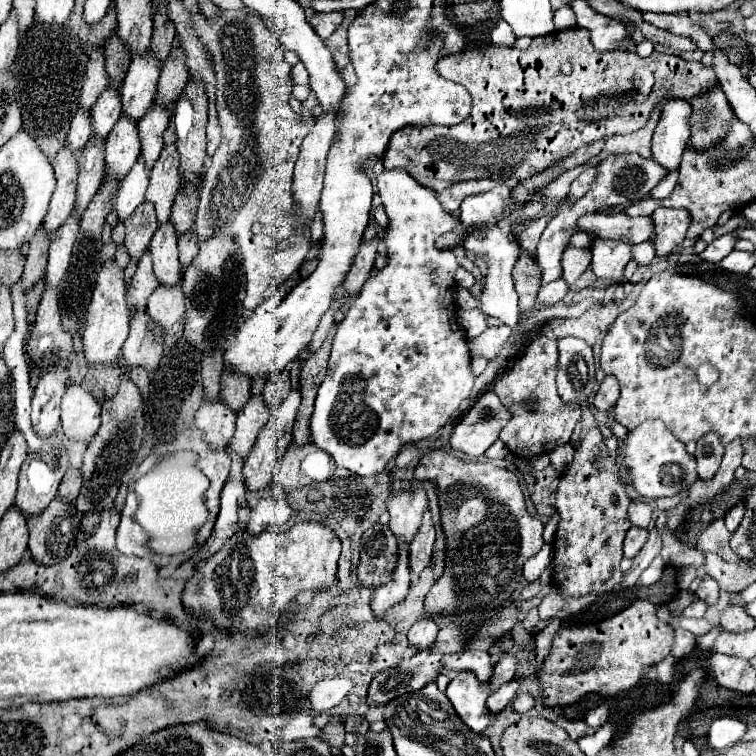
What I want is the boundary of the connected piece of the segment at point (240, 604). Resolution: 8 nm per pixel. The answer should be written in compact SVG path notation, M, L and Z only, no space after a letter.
M298 522L286 532L248 534L246 530L238 530L222 544L222 548L214 556L200 560L196 564L194 576L186 582L186 588L182 592L182 602L194 614L210 616L214 624L224 632L230 628L238 628L238 630L246 628L246 630L254 630L256 634L262 634L268 628L276 626L282 614L290 612L288 606L298 592L304 590L314 592L334 582L340 548L342 544L340 538L334 534L334 530L320 522Z

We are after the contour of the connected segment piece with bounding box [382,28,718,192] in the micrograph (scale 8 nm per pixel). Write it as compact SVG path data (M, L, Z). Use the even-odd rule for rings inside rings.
M570 28L534 38L526 50L500 46L462 50L442 58L436 68L446 80L464 84L464 88L468 88L472 96L470 118L458 126L408 126L406 130L398 130L398 134L394 134L390 140L382 160L384 168L404 168L422 186L434 192L442 192L448 188L446 184L462 180L526 180L538 174L542 168L552 166L560 158L566 158L584 144L592 144L614 134L630 134L642 128L650 112L664 98L692 98L702 94L702 90L714 90L714 86L718 86L712 66L704 66L702 62L686 62L656 50L648 58L640 58L636 52L626 50L598 54L586 28ZM564 62L574 66L574 72L568 76L560 72Z

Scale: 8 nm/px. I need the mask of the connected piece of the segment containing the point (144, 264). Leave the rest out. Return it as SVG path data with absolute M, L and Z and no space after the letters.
M146 248L146 254L142 254L142 258L138 262L138 270L136 270L132 284L130 284L130 290L128 290L128 306L132 310L146 308L146 300L156 290L156 286L158 286L158 280L154 278L150 250Z

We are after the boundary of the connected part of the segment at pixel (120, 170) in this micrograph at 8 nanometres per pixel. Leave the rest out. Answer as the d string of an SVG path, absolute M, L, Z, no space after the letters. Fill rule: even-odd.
M126 114L120 116L110 132L110 138L106 138L106 174L114 176L116 180L122 180L140 156L138 122L130 122L130 118L124 116Z

